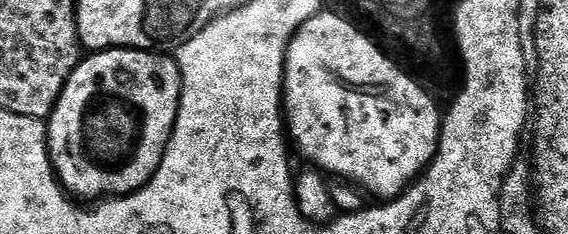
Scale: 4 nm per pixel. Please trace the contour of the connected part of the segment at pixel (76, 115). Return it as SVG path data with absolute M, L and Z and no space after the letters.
M106 48L85 55L83 59L81 59L78 67L70 74L70 78L66 82L66 86L60 95L60 100L56 104L56 109L52 111L52 115L46 124L48 129L48 151L52 153L52 167L55 168L56 176L60 179L65 189L67 189L73 197L79 198L81 201L96 202L101 198L128 196L132 192L136 192L142 186L149 184L149 182L152 181L153 174L155 174L158 170L158 166L162 162L164 151L170 142L172 131L176 125L178 110L180 109L181 87L180 66L171 55L140 52L137 48Z

